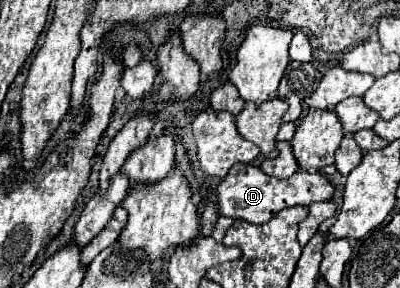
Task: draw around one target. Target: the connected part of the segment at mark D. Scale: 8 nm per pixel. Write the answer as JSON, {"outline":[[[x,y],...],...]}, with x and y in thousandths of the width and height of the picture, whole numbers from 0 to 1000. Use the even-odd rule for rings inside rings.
{"outline":[[[588,569],[588,583],[578,583],[578,597],[558,618],[558,632],[543,653],[543,715],[553,750],[608,757],[628,778],[658,778],[708,722],[773,715],[778,701],[828,694],[833,667],[838,653],[828,646],[828,632],[798,597],[768,597],[748,583],[733,611],[698,625],[698,618],[663,611],[658,597],[648,597],[643,576]]]}

